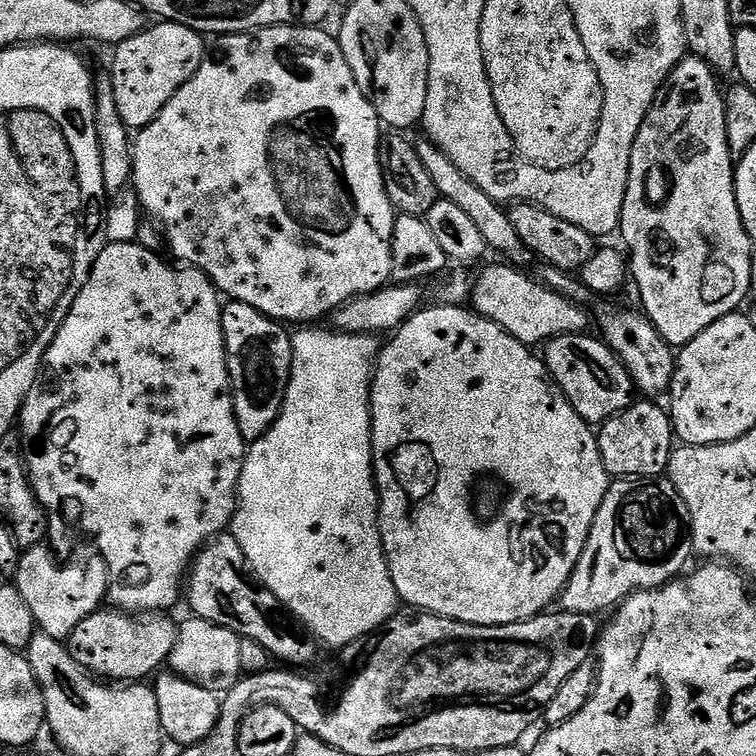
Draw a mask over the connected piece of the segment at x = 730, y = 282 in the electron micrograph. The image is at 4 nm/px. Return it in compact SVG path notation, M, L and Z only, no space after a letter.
M693 54L685 55L684 59L680 61L680 65L666 78L666 82L656 96L656 101L652 103L651 110L646 114L642 130L638 130L638 138L634 138L634 150L630 154L626 198L620 215L618 236L624 239L623 247L630 257L630 276L634 284L636 280L636 288L640 291L640 300L644 303L642 311L656 327L658 334L662 334L664 341L671 344L676 350L683 348L694 338L698 338L698 334L702 334L702 330L706 330L706 326L718 322L718 318L729 316L730 313L737 311L741 307L739 304L747 298L748 291L752 288L754 253L750 250L750 238L746 234L746 226L742 226L742 214L738 214L736 170L732 151L726 142L726 106L719 78L721 79L718 72L711 65L700 56Z

